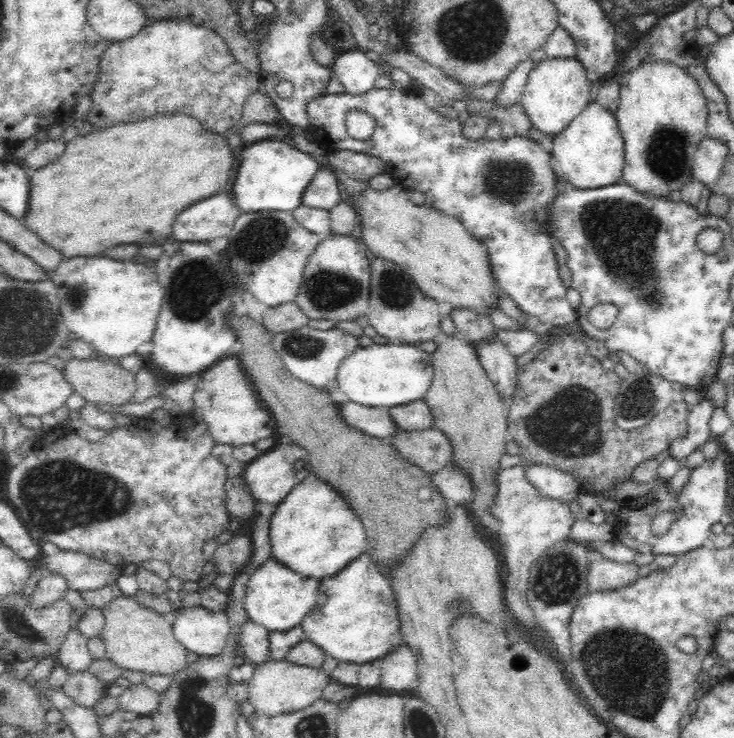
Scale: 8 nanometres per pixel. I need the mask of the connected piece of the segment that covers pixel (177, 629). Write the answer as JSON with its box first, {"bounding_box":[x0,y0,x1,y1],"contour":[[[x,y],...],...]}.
{"bounding_box":[171,605,230,657],"contour":[[[202,605],[182,607],[171,622],[176,640],[199,657],[220,654],[228,642],[230,627],[225,611],[214,612]]]}

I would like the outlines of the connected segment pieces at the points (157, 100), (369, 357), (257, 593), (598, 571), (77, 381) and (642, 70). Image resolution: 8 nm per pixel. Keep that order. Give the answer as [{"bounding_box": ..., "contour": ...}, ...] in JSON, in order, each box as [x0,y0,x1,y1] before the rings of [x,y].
[{"bounding_box":[83,20,261,134],"contour":[[[184,20],[149,21],[126,40],[108,41],[89,93],[92,104],[83,121],[95,131],[120,122],[138,122],[154,114],[184,113],[202,122],[206,130],[222,134],[240,125],[247,96],[258,90],[261,90],[259,73],[248,72],[236,62],[224,39],[213,30]]]},{"bounding_box":[337,342,434,407],"contour":[[[390,342],[359,346],[337,369],[337,387],[348,396],[348,400],[367,407],[400,406],[423,399],[433,378],[434,368],[431,354],[422,351],[420,346]]]},{"bounding_box":[244,557,319,632],"contour":[[[272,557],[256,568],[248,579],[244,608],[248,618],[268,632],[287,631],[300,625],[304,617],[310,614],[316,606],[318,591],[319,580],[302,576]]]},{"bounding_box":[588,554,638,590],"contour":[[[593,554],[588,564],[588,588],[596,590],[616,590],[638,576],[638,568],[634,561],[617,562],[606,559],[599,554]]]},{"bounding_box":[61,359,136,408],"contour":[[[71,359],[61,370],[66,382],[72,385],[72,390],[80,395],[86,402],[105,408],[117,407],[128,403],[136,390],[135,374],[121,368],[116,361]]]},{"bounding_box":[615,60,707,199],"contour":[[[646,60],[642,64],[630,71],[621,82],[620,87],[620,102],[618,108],[616,108],[615,117],[619,124],[620,134],[624,139],[624,168],[621,181],[634,188],[636,193],[642,193],[646,197],[652,197],[652,199],[666,198],[671,192],[680,191],[690,182],[693,178],[693,160],[698,145],[702,140],[707,137],[707,116],[706,99],[702,95],[702,91],[696,83],[696,79],[688,75],[684,69],[668,62],[668,61],[650,61]]]}]

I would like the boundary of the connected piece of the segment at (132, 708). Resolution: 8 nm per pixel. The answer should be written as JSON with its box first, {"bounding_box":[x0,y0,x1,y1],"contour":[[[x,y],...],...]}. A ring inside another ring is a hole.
{"bounding_box":[118,682,161,716],"contour":[[[143,682],[130,684],[118,696],[119,709],[125,712],[136,713],[138,716],[150,716],[152,712],[155,712],[159,708],[161,698],[161,693],[154,692]]]}

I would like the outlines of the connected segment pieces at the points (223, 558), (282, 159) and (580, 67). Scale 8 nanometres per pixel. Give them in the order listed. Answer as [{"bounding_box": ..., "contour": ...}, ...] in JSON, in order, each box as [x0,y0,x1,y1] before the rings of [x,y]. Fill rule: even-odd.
[{"bounding_box":[211,535,252,575],"contour":[[[233,535],[231,540],[217,545],[211,560],[216,572],[235,575],[252,554],[252,545],[248,536]]]},{"bounding_box":[232,139,324,214],"contour":[[[263,139],[248,147],[243,146],[244,150],[240,154],[242,158],[232,186],[232,199],[240,209],[240,214],[258,210],[294,210],[301,205],[304,189],[324,166],[319,158],[296,149],[289,140],[280,140]]]},{"bounding_box":[519,58,592,136],"contour":[[[551,58],[535,63],[530,71],[527,83],[519,102],[524,107],[524,115],[530,119],[532,127],[544,133],[544,136],[557,135],[586,108],[591,101],[592,75],[585,66],[574,58]]]}]

